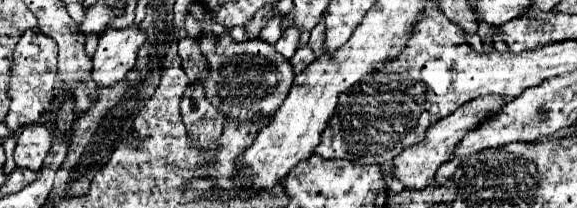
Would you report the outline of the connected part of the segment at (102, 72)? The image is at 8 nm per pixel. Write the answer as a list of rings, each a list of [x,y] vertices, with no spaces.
[[[131,25],[125,29],[109,27],[99,37],[99,47],[93,55],[93,79],[99,87],[109,87],[121,81],[135,65],[141,45],[147,41],[147,33],[141,27]]]

